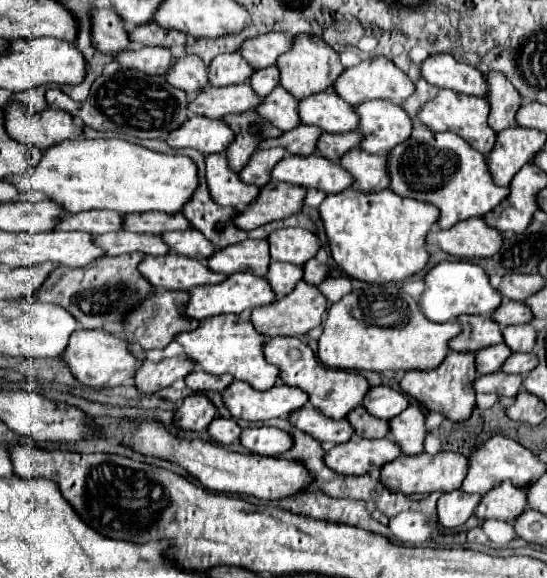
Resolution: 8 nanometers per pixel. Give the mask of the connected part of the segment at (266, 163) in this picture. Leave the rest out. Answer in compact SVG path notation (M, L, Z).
M270 148L270 150L256 150L248 164L238 172L240 180L246 184L266 184L270 180L270 168L274 168L274 164L286 154L284 148Z

